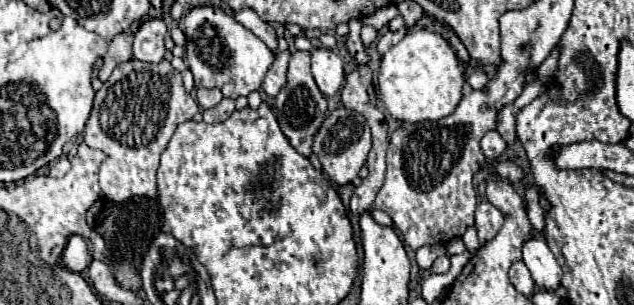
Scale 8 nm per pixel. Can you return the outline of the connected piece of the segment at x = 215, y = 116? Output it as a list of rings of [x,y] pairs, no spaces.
[[[224,98],[218,106],[204,110],[204,122],[206,124],[216,124],[216,122],[224,122],[226,118],[230,118],[230,114],[234,112],[234,100],[232,98]]]

